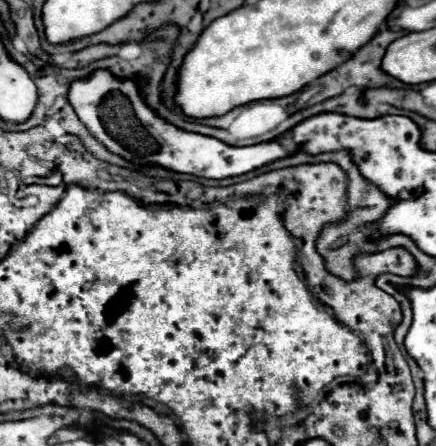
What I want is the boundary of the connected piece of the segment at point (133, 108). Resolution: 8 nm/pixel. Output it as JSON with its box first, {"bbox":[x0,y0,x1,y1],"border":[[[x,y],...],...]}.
{"bbox":[68,69,290,179],"border":[[[100,69],[84,81],[74,81],[70,85],[68,99],[86,125],[86,129],[112,153],[134,165],[160,165],[168,171],[190,173],[208,179],[226,179],[234,175],[244,175],[266,163],[290,155],[282,139],[274,139],[250,147],[232,147],[214,137],[204,137],[198,133],[182,131],[168,121],[160,119],[138,95],[138,85],[134,81],[120,81],[110,71]]]}

